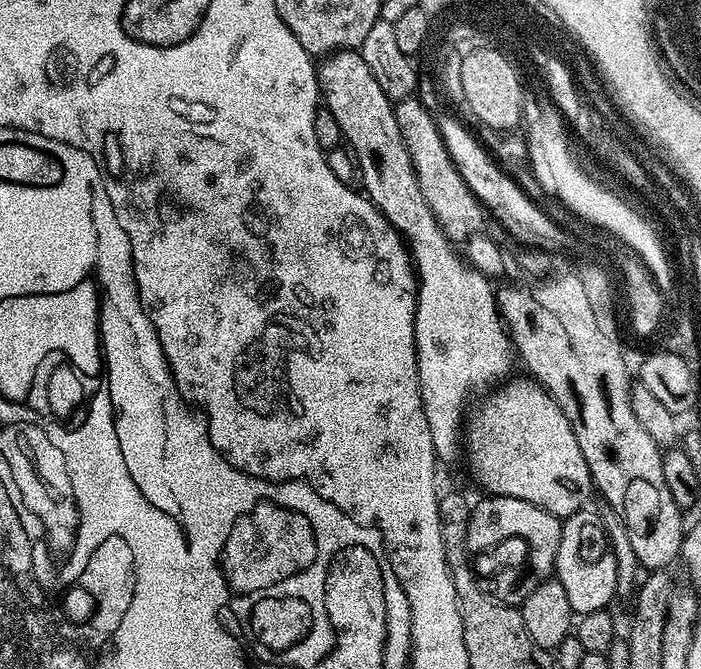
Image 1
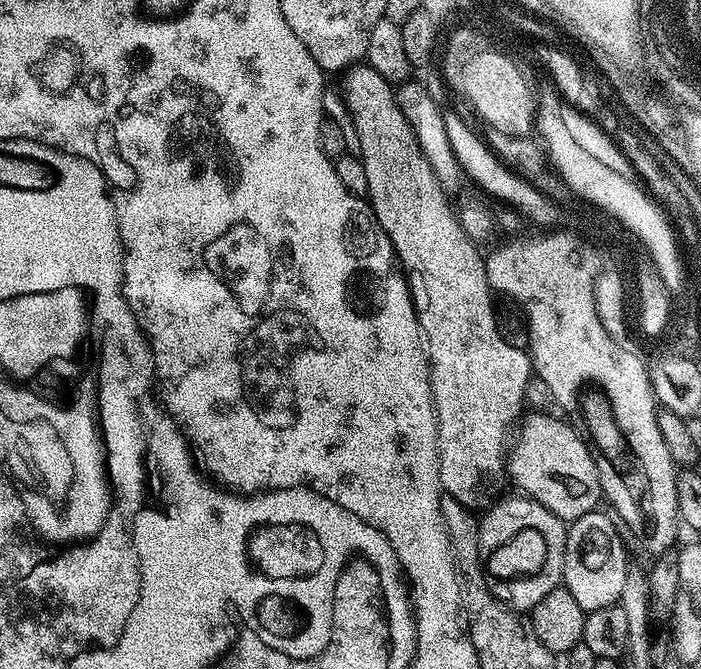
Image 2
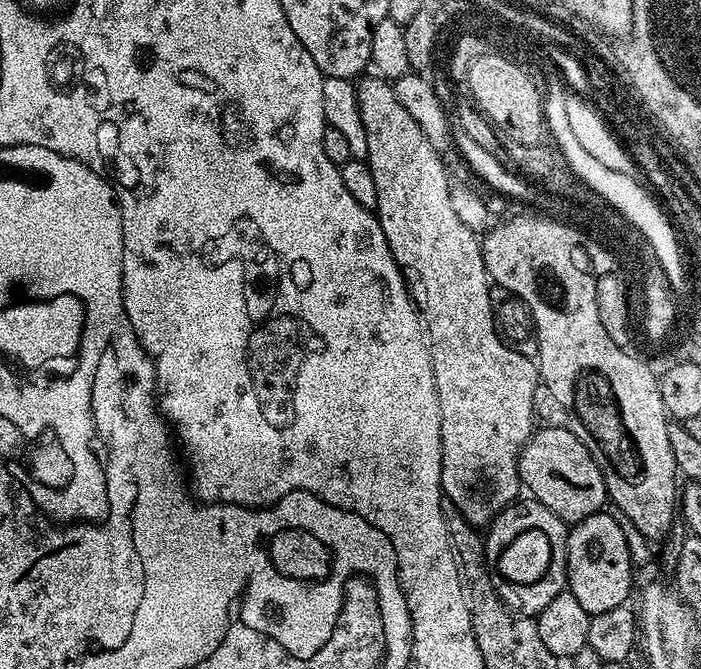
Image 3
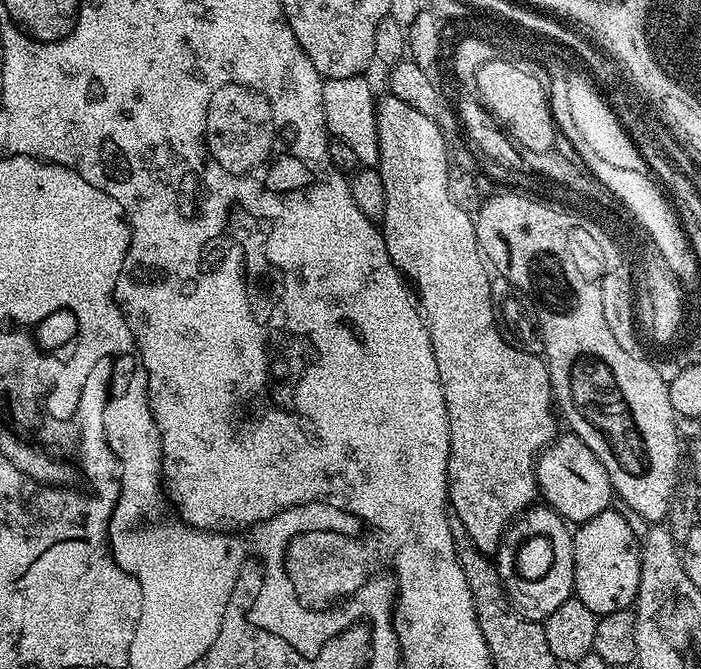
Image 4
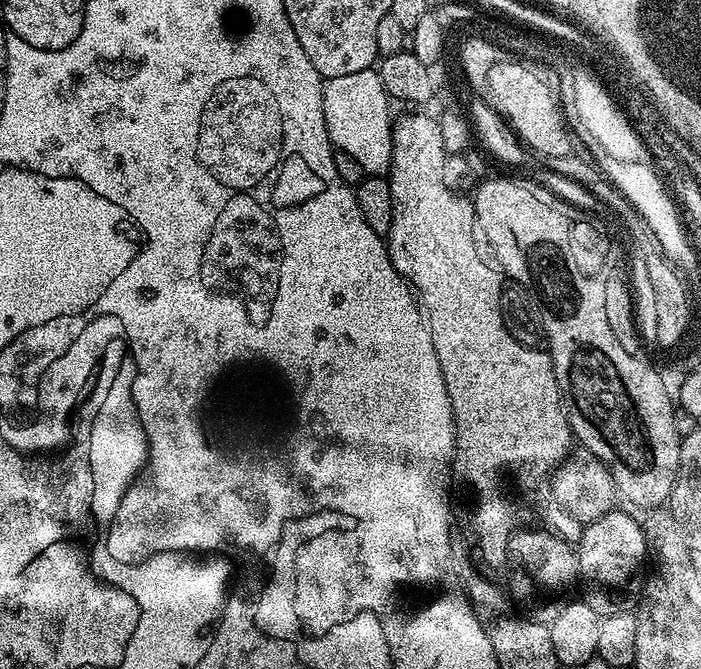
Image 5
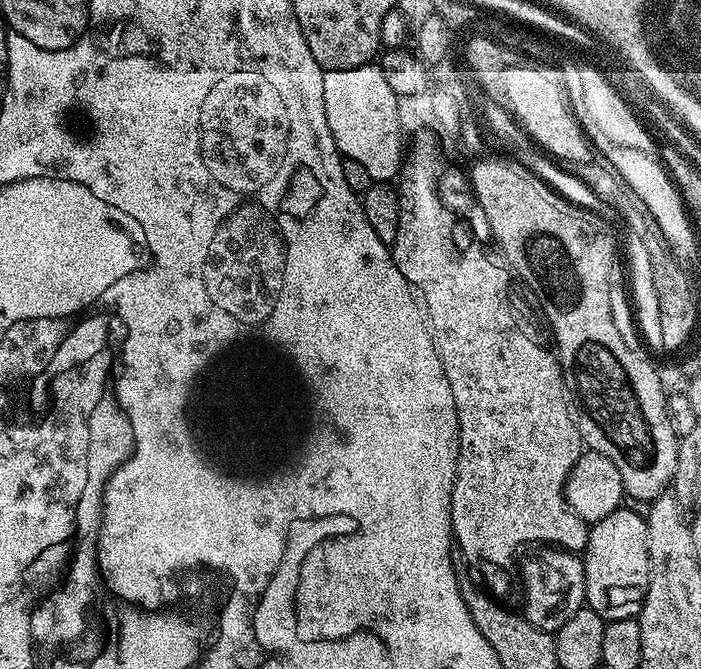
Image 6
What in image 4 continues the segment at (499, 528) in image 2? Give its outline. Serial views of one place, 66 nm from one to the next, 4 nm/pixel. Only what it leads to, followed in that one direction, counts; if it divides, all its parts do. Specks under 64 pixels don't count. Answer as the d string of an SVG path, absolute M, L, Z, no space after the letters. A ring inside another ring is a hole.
M547 506L525 508L511 524L505 527L504 535L501 536L500 544L496 548L500 552L500 574L504 572L504 577L508 576L504 591L512 588L511 591L516 597L516 604L519 604L522 618L543 622L550 614L554 614L554 610L558 610L558 606L562 606L562 602L573 599L574 550L572 549L572 532L564 517L559 516L553 508ZM532 536L543 537L547 547L555 550L556 559L552 571L548 573L548 576L544 576L544 580L540 580L538 584L520 584L520 580L516 580L512 569L512 559L516 551L523 546L524 540L528 540Z

